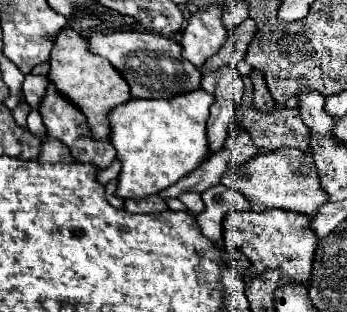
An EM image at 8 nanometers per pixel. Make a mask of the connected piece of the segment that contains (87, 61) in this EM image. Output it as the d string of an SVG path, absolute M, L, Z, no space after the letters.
M64 28L56 38L54 52L50 56L48 78L56 84L56 88L64 96L68 96L86 114L92 134L98 136L98 140L110 138L110 122L108 122L110 112L132 98L130 88L126 80L120 76L120 72L102 56L90 52L90 44L86 42L86 38L72 28Z

